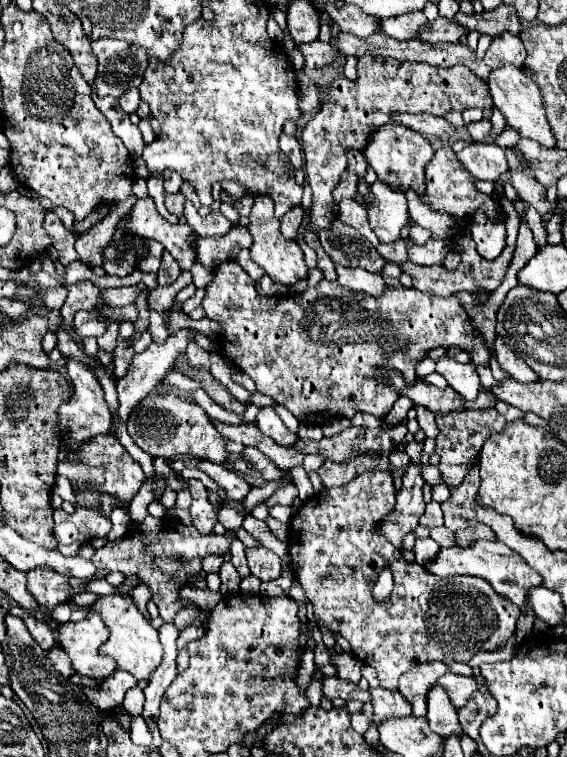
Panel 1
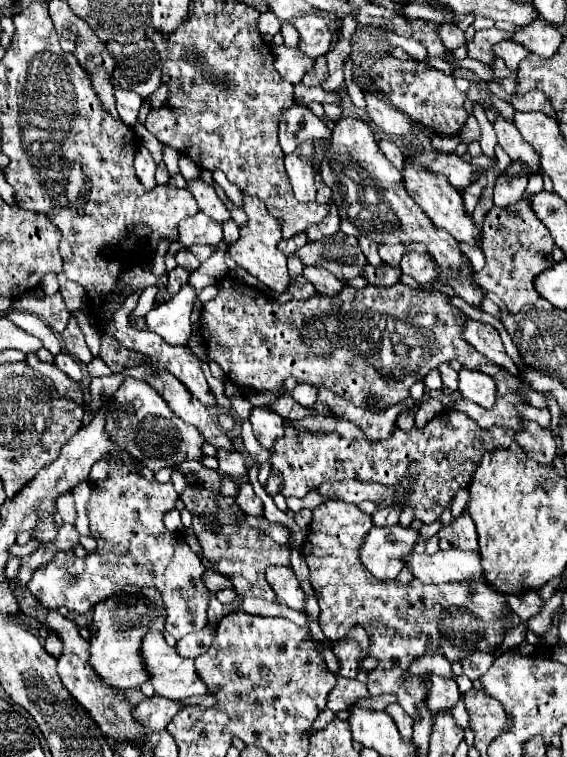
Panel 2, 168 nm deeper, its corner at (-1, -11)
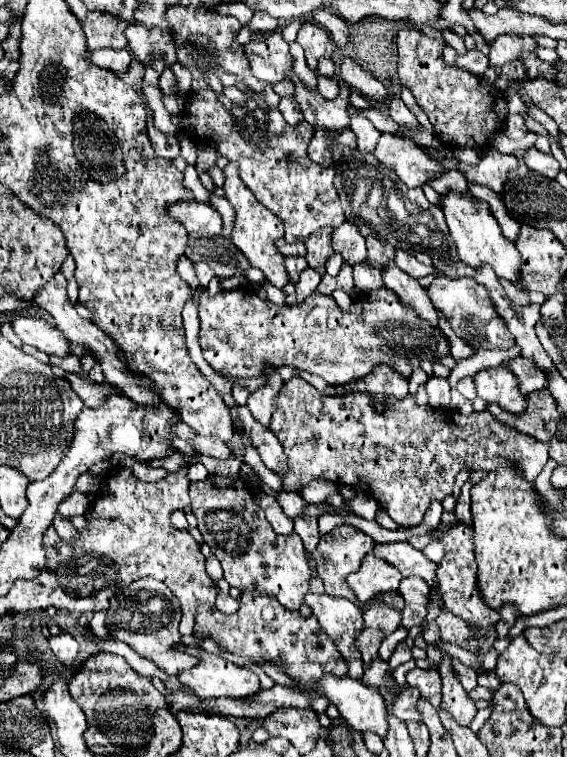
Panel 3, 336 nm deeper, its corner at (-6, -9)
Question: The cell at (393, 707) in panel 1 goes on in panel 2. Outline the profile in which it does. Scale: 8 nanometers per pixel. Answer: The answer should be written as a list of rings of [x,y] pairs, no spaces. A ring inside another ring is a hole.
[[[397,702],[389,704],[389,708],[385,708],[385,712],[395,720],[395,724],[397,724],[397,728],[399,728],[401,734],[411,734],[413,718],[411,718],[411,716],[409,716]]]

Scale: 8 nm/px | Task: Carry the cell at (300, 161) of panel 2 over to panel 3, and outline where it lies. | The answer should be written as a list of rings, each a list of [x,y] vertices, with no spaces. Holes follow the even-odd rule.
[[[326,128],[316,130],[312,142],[310,142],[310,160],[314,160],[320,166],[334,166],[332,158],[332,146],[344,146],[344,148],[356,148],[356,136],[352,130],[342,132],[330,132]]]

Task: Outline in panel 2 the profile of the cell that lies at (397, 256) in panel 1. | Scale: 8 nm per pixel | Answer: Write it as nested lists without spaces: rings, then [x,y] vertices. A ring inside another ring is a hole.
[[[365,264],[365,274],[373,286],[393,286],[401,278],[401,270],[389,264],[381,264],[381,266]]]

